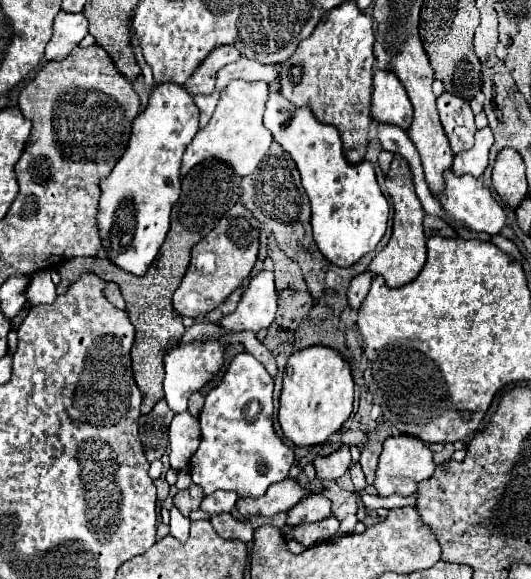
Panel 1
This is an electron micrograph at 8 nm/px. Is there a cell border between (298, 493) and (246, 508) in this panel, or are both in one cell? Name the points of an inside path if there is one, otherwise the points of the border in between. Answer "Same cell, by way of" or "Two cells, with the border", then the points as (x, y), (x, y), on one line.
Same cell, by way of (264, 507), (256, 505)

